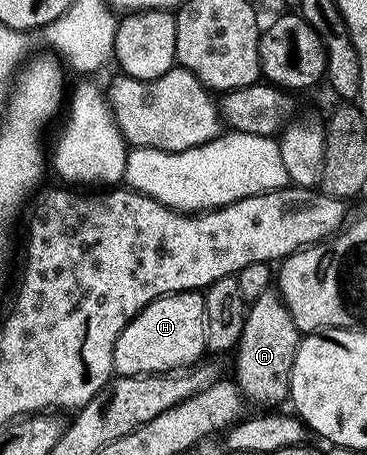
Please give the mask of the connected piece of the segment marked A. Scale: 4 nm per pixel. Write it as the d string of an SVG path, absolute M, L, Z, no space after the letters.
M271 288L265 290L256 300L249 303L244 320L242 335L236 347L234 358L233 381L237 382L238 388L242 393L243 399L247 403L255 402L258 408L278 408L283 401L284 403L290 397L290 381L292 380L292 364L296 360L296 348L300 341L300 332L284 304L281 294L277 289Z

